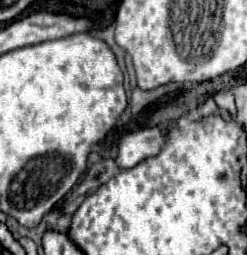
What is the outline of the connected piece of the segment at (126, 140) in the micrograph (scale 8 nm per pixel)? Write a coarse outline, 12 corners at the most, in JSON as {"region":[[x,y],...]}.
{"region":[[159,127],[127,133],[115,163],[131,169],[161,149]]}

